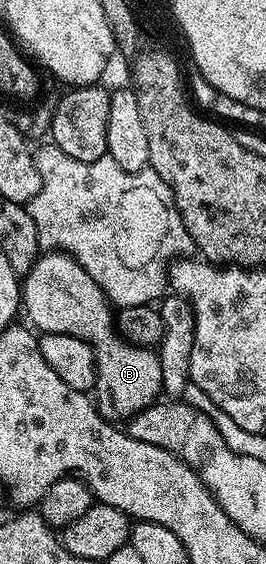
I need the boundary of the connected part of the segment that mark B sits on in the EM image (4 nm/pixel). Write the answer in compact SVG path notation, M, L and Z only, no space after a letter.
M65 252L40 253L33 268L22 279L21 310L24 315L27 313L28 320L26 319L26 321L36 331L43 334L68 334L91 343L95 353L93 401L98 413L102 414L104 418L126 420L142 407L152 405L160 397L163 381L161 380L161 364L158 353L146 346L134 346L117 335L116 319L113 317L113 310L107 297L103 295L103 289L95 283L93 276L89 276L89 272L85 272L85 268L81 268L81 264L77 264L77 260L73 260Z

